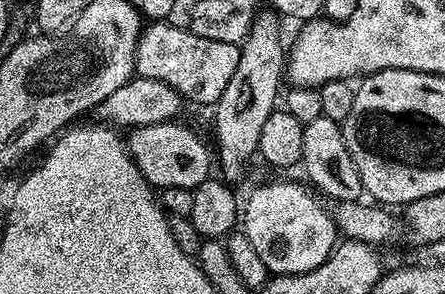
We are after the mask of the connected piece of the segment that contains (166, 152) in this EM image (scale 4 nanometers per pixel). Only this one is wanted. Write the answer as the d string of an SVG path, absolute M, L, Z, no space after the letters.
M180 120L163 122L162 124L146 124L134 126L127 131L126 145L132 159L136 162L138 172L142 172L148 185L157 191L166 188L186 188L192 190L198 184L210 177L214 158L210 146L203 142L188 126L183 126Z

